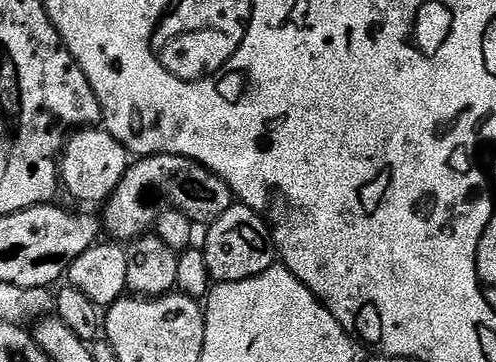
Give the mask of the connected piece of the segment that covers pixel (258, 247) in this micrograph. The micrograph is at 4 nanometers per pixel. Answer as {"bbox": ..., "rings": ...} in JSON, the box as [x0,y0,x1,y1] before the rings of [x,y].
{"bbox":[201,205,277,284],"rings":[[[233,205],[225,213],[221,213],[221,217],[217,217],[214,223],[206,228],[206,231],[207,236],[203,239],[201,250],[205,257],[205,265],[209,265],[209,273],[216,284],[245,281],[249,277],[257,277],[261,273],[265,273],[265,269],[276,266],[277,252],[271,226],[262,215],[258,215],[253,209]]]}

